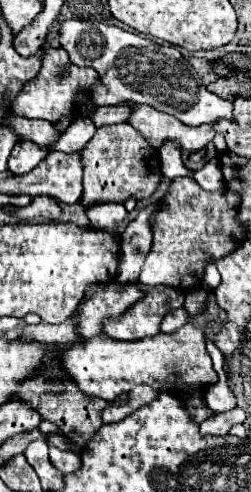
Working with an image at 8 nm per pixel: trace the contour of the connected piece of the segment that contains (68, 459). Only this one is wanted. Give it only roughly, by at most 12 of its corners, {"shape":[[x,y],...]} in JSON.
{"shape":[[49,447],[50,461],[64,475],[81,469],[81,455]]}

